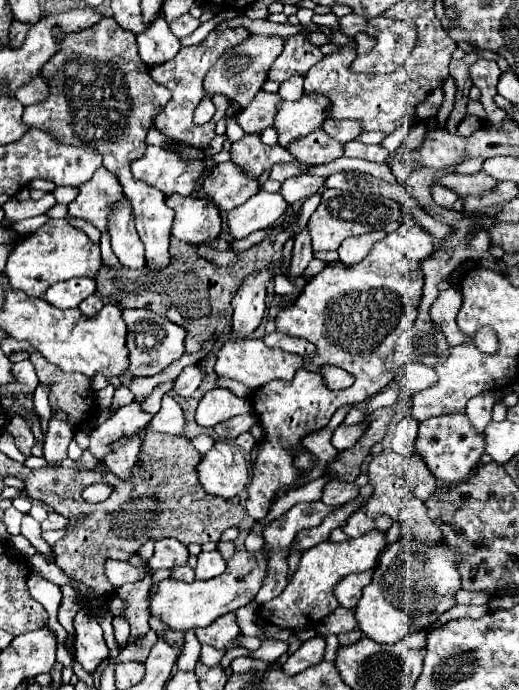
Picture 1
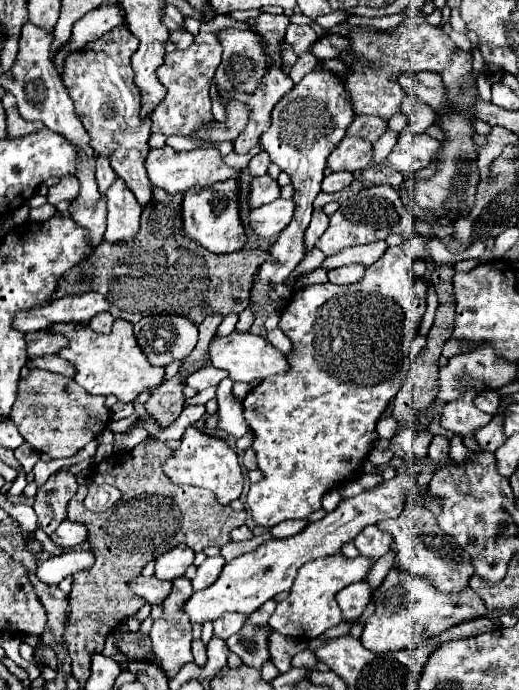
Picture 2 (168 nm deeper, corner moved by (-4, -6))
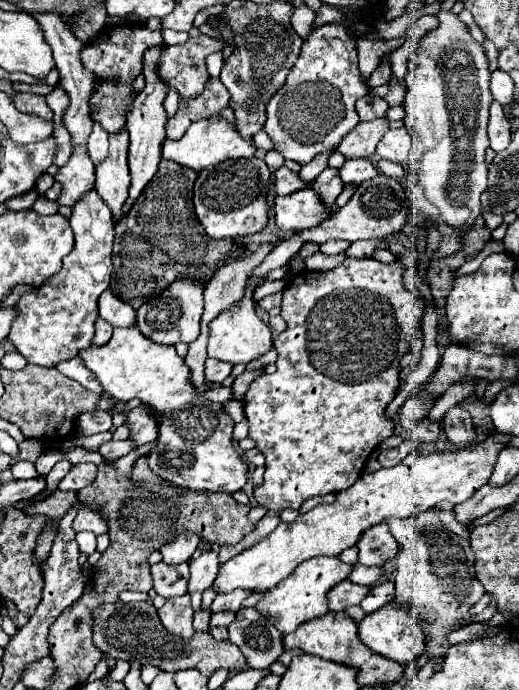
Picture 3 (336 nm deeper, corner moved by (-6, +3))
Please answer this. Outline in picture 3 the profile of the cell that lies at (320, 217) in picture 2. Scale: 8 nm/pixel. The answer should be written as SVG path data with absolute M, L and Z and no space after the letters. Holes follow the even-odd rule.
M327 167L317 175L311 189L319 193L319 197L323 197L323 205L327 205L327 209L335 209L335 199L343 191L343 181L339 179L339 171Z

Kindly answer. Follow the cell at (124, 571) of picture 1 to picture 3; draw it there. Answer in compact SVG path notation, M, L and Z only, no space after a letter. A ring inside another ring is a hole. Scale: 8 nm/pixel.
M157 563L157 565L151 565L151 577L153 577L153 589L157 595L161 595L165 599L183 595L183 593L187 593L189 563L181 563L181 565Z

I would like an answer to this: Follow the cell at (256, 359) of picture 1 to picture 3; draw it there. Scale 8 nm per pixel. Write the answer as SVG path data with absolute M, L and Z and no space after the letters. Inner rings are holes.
M251 289L245 293L245 297L231 309L219 313L209 323L209 357L215 357L219 361L227 361L231 365L247 365L267 353L273 347L271 329L255 315L255 303L251 299Z

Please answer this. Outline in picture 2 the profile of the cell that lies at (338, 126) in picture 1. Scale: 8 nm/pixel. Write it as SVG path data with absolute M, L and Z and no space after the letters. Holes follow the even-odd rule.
M359 114L349 126L349 136L357 136L357 138L365 138L367 142L375 142L385 130L387 130L387 122L383 118Z

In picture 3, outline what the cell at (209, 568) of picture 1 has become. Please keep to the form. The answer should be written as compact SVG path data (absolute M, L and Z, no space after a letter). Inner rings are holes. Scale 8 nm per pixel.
M205 551L201 557L193 559L191 563L191 579L189 579L189 593L193 591L205 591L211 587L211 583L217 577L219 571L219 553L217 551Z

